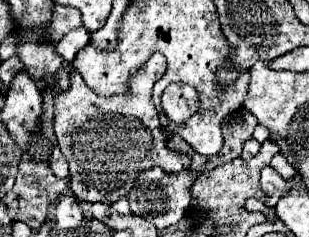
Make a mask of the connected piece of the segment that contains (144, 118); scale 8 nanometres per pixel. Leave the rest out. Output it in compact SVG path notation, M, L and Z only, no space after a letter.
M153 54L131 78L125 94L101 98L83 86L79 72L71 68L71 84L55 98L55 136L69 162L69 188L83 202L113 204L129 194L145 168L159 166L165 172L181 172L191 166L187 154L167 148L167 132L161 128L151 94L153 84L165 72L165 56Z

